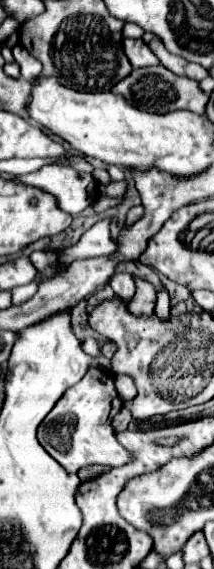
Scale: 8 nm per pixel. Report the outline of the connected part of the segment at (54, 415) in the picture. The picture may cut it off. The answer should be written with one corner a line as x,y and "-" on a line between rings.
89,368
81,382
73,386
73,390
67,390
61,396
61,402
57,402
51,414
45,416
45,420
41,422
37,430
39,444
71,474
87,464
123,466
125,462
129,462
129,454
117,442
115,432
111,428
113,398
117,398
113,372

